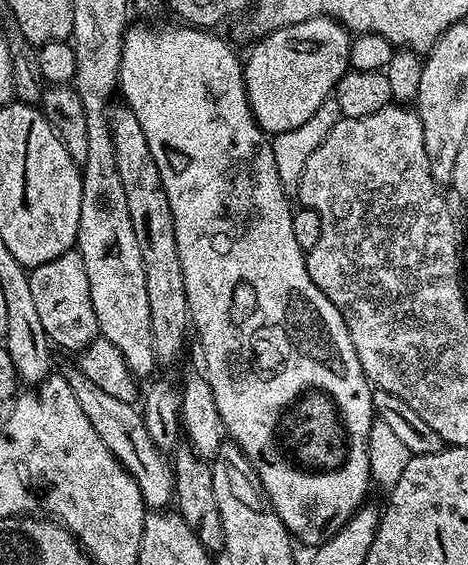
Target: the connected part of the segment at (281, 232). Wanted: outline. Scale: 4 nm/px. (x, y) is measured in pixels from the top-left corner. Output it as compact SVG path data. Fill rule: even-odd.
M174 24L175 26L135 26L132 25L126 36L123 38L123 59L119 65L119 85L118 89L121 91L122 101L130 106L132 112L137 116L137 121L141 123L141 128L145 132L145 140L149 140L149 152L153 152L153 160L157 160L157 172L161 172L161 184L165 184L165 196L169 196L169 208L173 212L173 228L177 236L177 252L181 256L181 268L185 276L185 292L189 300L189 308L191 309L191 326L199 333L199 346L203 349L203 362L207 365L205 369L205 377L207 383L211 385L213 392L213 400L217 400L217 412L221 412L221 420L223 426L227 429L227 438L234 442L236 446L241 448L241 452L253 464L253 468L257 472L257 476L263 485L263 491L267 494L267 499L271 502L271 509L274 510L275 515L279 517L285 524L285 528L291 534L292 539L296 543L304 542L310 548L318 548L334 536L334 534L341 528L345 528L345 524L351 519L354 514L359 511L360 506L368 501L367 489L372 489L373 483L371 481L371 469L369 468L369 432L371 425L376 420L375 405L371 400L373 387L367 381L365 372L361 368L361 360L357 360L357 352L353 348L353 340L349 336L349 328L345 324L345 320L341 316L341 312L337 312L337 308L325 296L325 292L321 292L321 288L317 288L317 284L313 284L313 280L309 276L309 268L307 267L307 255L301 248L301 244L297 244L297 240L293 236L293 202L289 199L289 192L281 184L281 176L277 176L277 160L273 160L273 148L271 147L271 138L264 133L262 127L255 122L254 114L250 108L249 96L246 90L246 80L244 78L244 63L235 55L235 50L223 38L218 38L218 33L212 32L207 28L196 28L186 24Z

